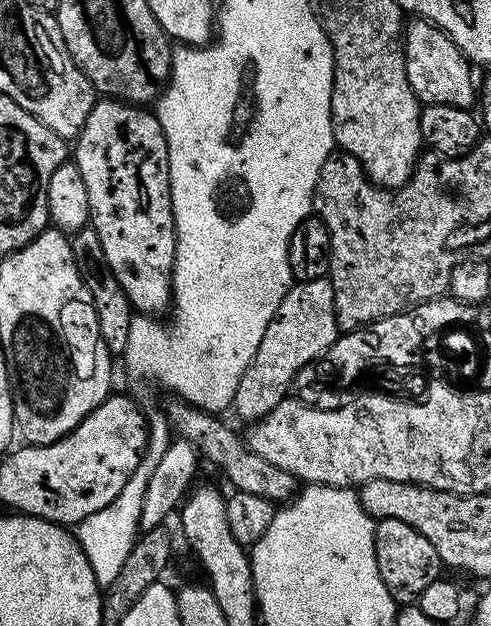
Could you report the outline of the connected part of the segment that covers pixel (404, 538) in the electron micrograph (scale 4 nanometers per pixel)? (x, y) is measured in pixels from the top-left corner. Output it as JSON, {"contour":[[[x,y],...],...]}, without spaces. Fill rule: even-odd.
{"contour":[[[397,518],[378,521],[375,525],[375,557],[377,570],[381,574],[381,582],[385,582],[385,590],[394,598],[396,605],[414,605],[419,599],[421,590],[426,590],[429,582],[440,579],[445,565],[439,557],[439,551],[413,526],[406,522],[397,522]]]}

